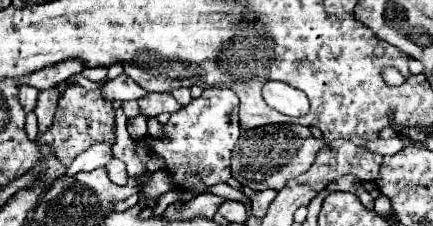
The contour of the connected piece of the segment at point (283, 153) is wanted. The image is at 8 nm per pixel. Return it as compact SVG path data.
M305 127L303 137L291 137L291 139L245 139L241 137L231 155L231 175L241 183L251 189L263 191L263 189L283 189L283 185L289 179L299 177L305 173L313 161L315 155L325 147L323 139L315 139L311 129Z

